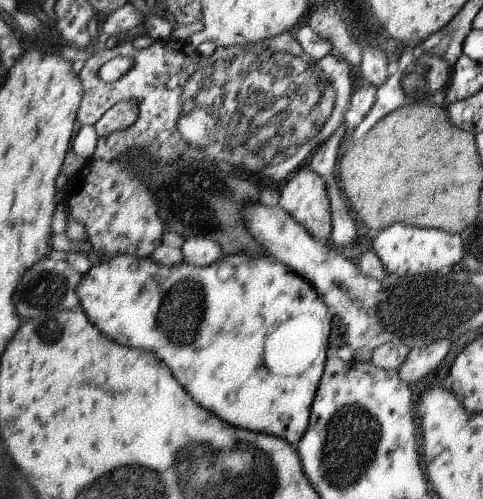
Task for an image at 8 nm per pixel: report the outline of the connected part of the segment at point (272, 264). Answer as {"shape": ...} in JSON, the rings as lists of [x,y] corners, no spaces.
{"shape":[[[244,253],[222,255],[214,264],[202,266],[202,268],[186,264],[186,262],[174,264],[174,266],[164,266],[164,264],[158,264],[151,257],[138,258],[132,254],[118,254],[110,260],[101,260],[97,266],[92,266],[86,274],[83,274],[83,281],[80,282],[76,294],[79,295],[80,308],[83,309],[88,320],[95,323],[96,328],[100,326],[100,330],[104,330],[104,334],[108,334],[110,338],[116,338],[116,342],[120,342],[124,346],[152,350],[154,354],[160,354],[160,358],[164,358],[164,362],[167,363],[176,380],[184,382],[184,390],[188,390],[188,394],[192,394],[192,398],[196,398],[196,402],[200,402],[200,406],[204,406],[206,410],[212,410],[212,414],[216,414],[218,418],[224,418],[224,422],[232,424],[232,426],[240,426],[241,429],[262,434],[276,435],[278,438],[287,440],[296,448],[308,428],[312,402],[326,366],[326,354],[328,354],[326,350],[329,347],[328,338],[330,338],[330,330],[332,330],[330,322],[333,313],[330,312],[324,298],[290,266],[286,266],[280,261],[276,262],[274,258],[268,256],[252,258]]]}

